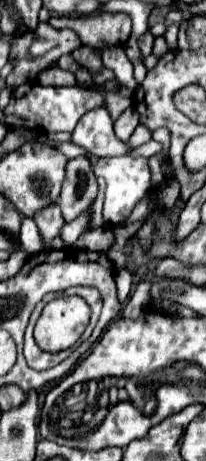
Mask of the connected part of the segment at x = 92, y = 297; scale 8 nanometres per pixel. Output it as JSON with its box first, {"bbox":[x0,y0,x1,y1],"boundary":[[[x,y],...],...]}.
{"bbox":[62,287,102,339],"boundary":[[[70,287],[70,289],[62,291],[62,293],[64,293],[64,295],[82,295],[82,297],[86,299],[86,303],[90,305],[90,309],[92,309],[92,319],[90,319],[90,327],[86,329],[86,333],[84,333],[84,337],[82,337],[82,339],[88,339],[88,337],[90,337],[90,333],[92,333],[92,329],[94,329],[94,325],[96,325],[98,307],[102,305],[100,295],[98,295],[96,291],[92,291],[90,287]]]}

